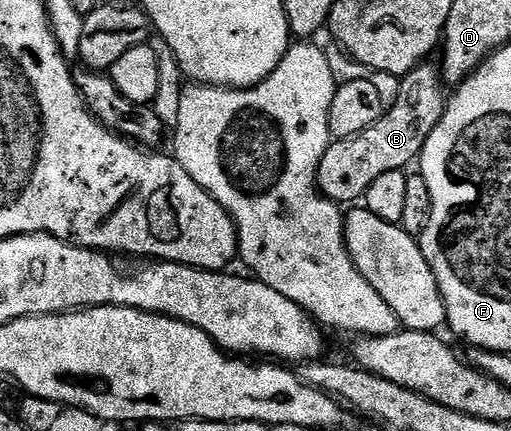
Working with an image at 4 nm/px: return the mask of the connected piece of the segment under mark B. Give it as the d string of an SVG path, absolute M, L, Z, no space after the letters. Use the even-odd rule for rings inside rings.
M419 64L401 78L399 99L358 137L330 140L317 168L317 187L322 197L342 207L352 206L364 198L375 179L387 175L387 171L408 170L408 165L420 158L431 131L443 119L447 104L441 70L436 64L429 64Z

